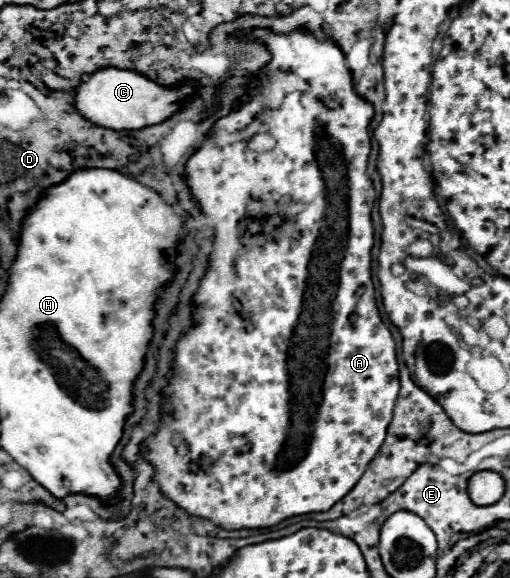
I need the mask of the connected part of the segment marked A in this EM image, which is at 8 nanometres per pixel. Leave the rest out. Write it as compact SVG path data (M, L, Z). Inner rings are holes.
M238 29L234 33L242 41L256 41L262 43L272 59L268 65L258 69L254 73L254 81L248 87L250 101L238 103L226 117L216 121L216 127L222 129L238 129L244 131L254 119L258 119L258 131L268 133L276 139L276 147L266 153L254 153L246 147L246 141L230 143L230 145L216 145L204 141L200 149L196 149L188 163L184 165L184 179L190 189L192 199L198 203L200 213L204 215L206 223L214 231L214 241L212 241L212 253L208 257L208 265L204 271L204 277L198 283L196 293L192 295L192 319L194 327L190 327L178 341L174 349L174 363L168 379L168 387L164 389L164 399L160 403L162 419L158 429L146 437L140 443L140 451L146 457L146 461L154 467L152 481L158 485L158 489L172 499L180 509L184 509L188 515L194 517L204 517L212 521L216 527L222 529L266 529L274 527L280 521L294 517L294 515L304 515L312 511L328 511L334 503L338 503L362 477L366 471L368 463L374 459L378 453L380 445L386 439L386 429L392 419L392 409L400 391L398 383L398 361L396 361L396 349L394 349L394 339L388 331L388 327L382 323L382 317L376 307L376 297L374 297L374 283L372 283L372 273L370 273L370 249L374 243L374 229L372 229L372 219L370 211L376 201L376 191L372 187L372 181L366 173L368 167L368 155L370 155L370 133L368 125L374 113L374 107L370 101L358 95L354 87L354 79L350 69L346 67L346 57L342 49L334 41L320 41L312 31L308 29L294 29L290 33L274 33L272 29ZM280 71L290 71L292 75L298 75L302 81L308 83L308 89L294 89L282 97L280 103L274 101L274 79L278 77L276 73ZM258 197L258 199L300 199L306 203L306 209L298 215L298 239L272 239L264 241L262 245L252 245L244 247L240 243L238 235L238 223L244 217L244 205L248 199Z

